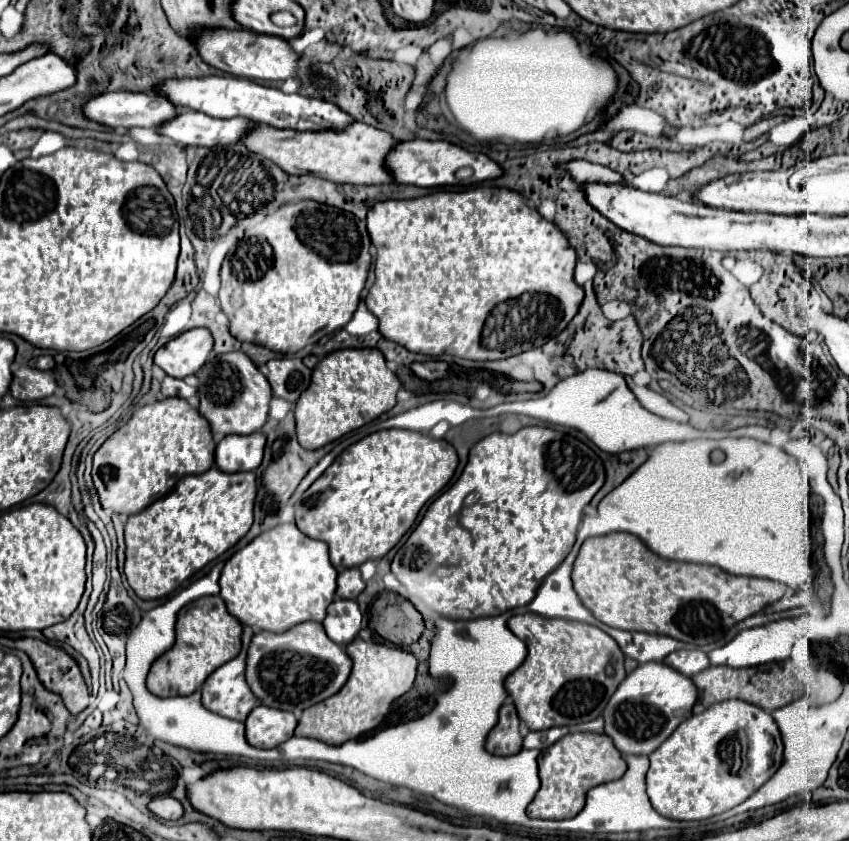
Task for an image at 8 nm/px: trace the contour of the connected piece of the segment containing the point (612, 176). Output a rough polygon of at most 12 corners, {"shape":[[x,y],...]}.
{"shape":[[567,163],[567,173],[577,183],[625,183],[609,167],[587,163]]}

